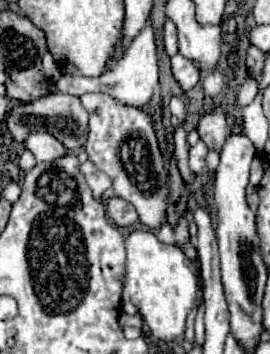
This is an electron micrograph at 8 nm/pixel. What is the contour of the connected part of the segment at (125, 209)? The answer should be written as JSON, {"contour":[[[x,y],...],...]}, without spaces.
{"contour":[[[109,198],[109,202],[107,202],[107,216],[117,226],[123,226],[123,228],[137,224],[137,220],[139,220],[137,210],[129,202],[125,202],[121,198]]]}

